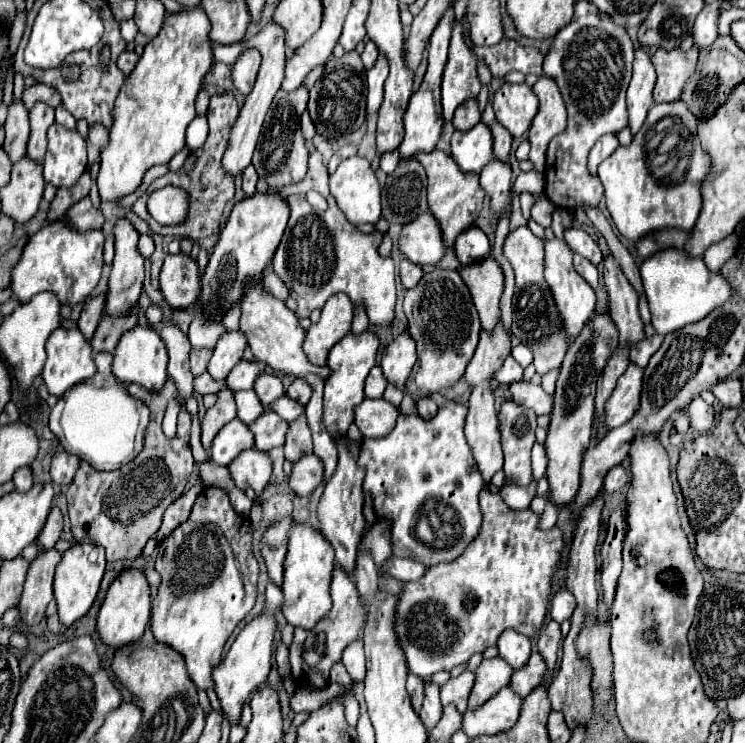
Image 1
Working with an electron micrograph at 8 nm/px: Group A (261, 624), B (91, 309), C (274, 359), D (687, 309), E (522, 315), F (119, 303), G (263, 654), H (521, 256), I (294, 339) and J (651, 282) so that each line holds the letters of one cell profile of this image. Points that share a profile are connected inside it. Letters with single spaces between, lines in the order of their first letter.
A G
B
C I
D J
E H
F

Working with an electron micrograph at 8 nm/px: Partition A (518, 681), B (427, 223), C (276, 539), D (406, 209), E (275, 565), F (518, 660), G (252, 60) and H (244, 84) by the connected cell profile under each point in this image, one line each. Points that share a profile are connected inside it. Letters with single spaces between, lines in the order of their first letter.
A
B
C E
D
F
G H

